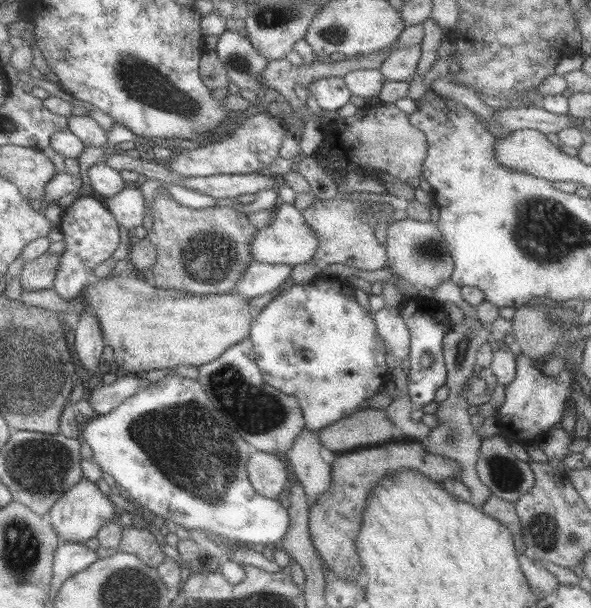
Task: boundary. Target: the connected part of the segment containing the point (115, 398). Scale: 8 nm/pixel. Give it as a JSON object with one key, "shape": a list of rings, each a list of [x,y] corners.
{"shape":[[[131,374],[130,378],[122,378],[111,384],[94,384],[89,400],[99,415],[106,415],[114,412],[127,398],[148,388],[151,384],[152,382],[139,374],[138,378],[134,378]]]}

